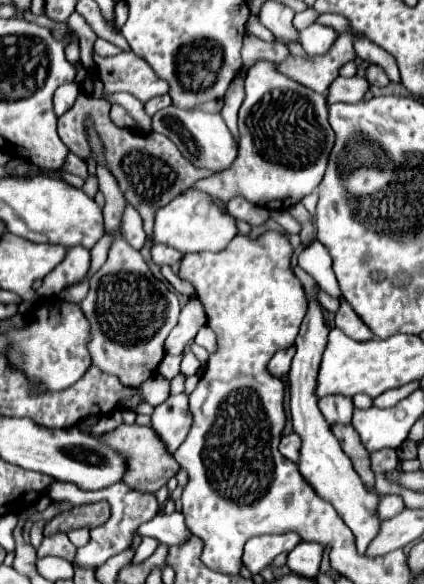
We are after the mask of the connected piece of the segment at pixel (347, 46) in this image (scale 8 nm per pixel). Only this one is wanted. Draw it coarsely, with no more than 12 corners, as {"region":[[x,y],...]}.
{"region":[[339,34],[325,56],[289,56],[279,72],[325,94],[355,60],[353,36]]}

